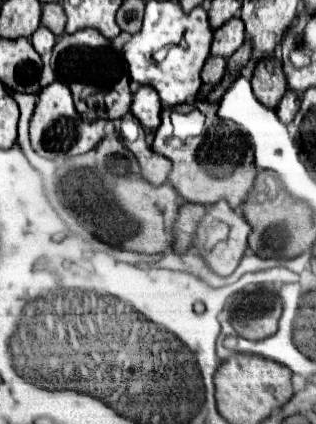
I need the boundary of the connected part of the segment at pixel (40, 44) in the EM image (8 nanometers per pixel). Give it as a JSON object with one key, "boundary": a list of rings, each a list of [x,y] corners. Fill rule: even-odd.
{"boundary":[[[39,26],[39,28],[35,30],[35,34],[31,36],[31,42],[33,42],[33,46],[35,46],[35,50],[37,50],[39,54],[45,54],[45,52],[51,52],[51,48],[55,46],[55,36],[53,36],[53,32],[47,30],[45,26]]]}

